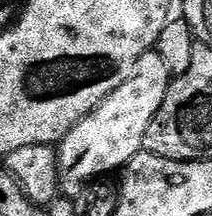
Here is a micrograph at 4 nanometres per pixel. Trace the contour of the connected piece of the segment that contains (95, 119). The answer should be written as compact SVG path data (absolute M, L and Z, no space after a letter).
M154 50L149 51L143 55L141 62L137 62L137 66L133 66L133 74L129 79L121 82L121 86L117 86L113 94L106 96L80 124L73 126L71 133L57 148L59 187L64 197L66 195L67 198L75 197L86 184L106 177L108 175L106 172L118 173L131 163L138 152L143 151L145 130L149 130L149 122L153 122L157 110L161 110L161 102L165 102L165 94L169 90L172 79L169 66L165 66L165 61L159 57L159 53Z

